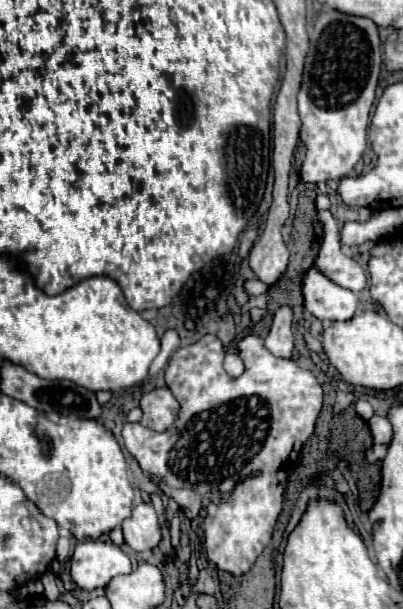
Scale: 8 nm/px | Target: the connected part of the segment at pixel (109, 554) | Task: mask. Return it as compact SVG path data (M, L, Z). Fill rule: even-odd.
M112 541L78 543L70 561L70 575L80 589L104 589L112 577L130 573L128 555Z

